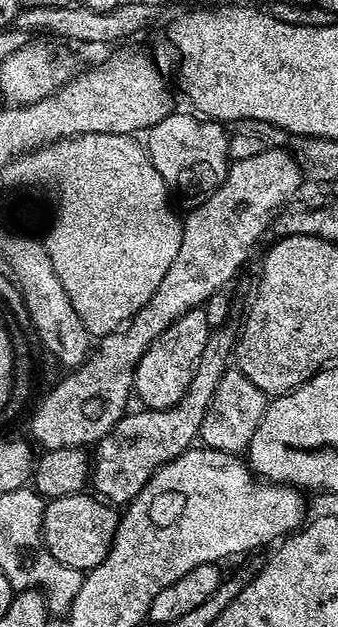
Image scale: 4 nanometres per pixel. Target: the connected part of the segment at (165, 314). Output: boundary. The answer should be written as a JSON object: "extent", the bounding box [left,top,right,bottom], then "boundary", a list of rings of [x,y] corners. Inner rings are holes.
{"extent":[30,146,304,451],"boundary":[[[268,146],[255,157],[234,160],[227,168],[223,184],[206,199],[196,202],[195,207],[183,219],[183,236],[181,249],[177,249],[177,257],[173,257],[173,265],[169,265],[169,273],[161,277],[161,285],[153,293],[153,297],[139,310],[135,316],[118,331],[112,331],[98,340],[97,346],[87,358],[74,368],[67,376],[40,401],[31,415],[30,438],[40,443],[43,451],[53,449],[69,449],[70,447],[90,448],[97,445],[117,425],[122,415],[128,414],[127,402],[133,399],[135,386],[135,366],[141,361],[145,349],[153,345],[153,341],[177,317],[202,308],[204,303],[213,297],[213,293],[223,291],[226,283],[242,269],[255,247],[255,242],[264,234],[268,234],[274,217],[300,193],[299,182],[304,182],[304,175],[299,167],[285,167],[285,149],[282,146]]]}

